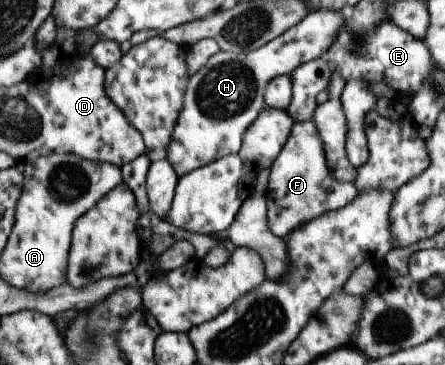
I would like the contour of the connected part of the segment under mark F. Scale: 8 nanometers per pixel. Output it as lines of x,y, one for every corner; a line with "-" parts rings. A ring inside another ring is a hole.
312,120
292,125
288,140
268,170
266,190
269,192
270,198
264,199
267,202
266,216
269,231
277,237
285,237
296,227
303,225
306,221
318,218
322,213
344,208
356,196
357,191
352,183
338,182
330,176
324,149

